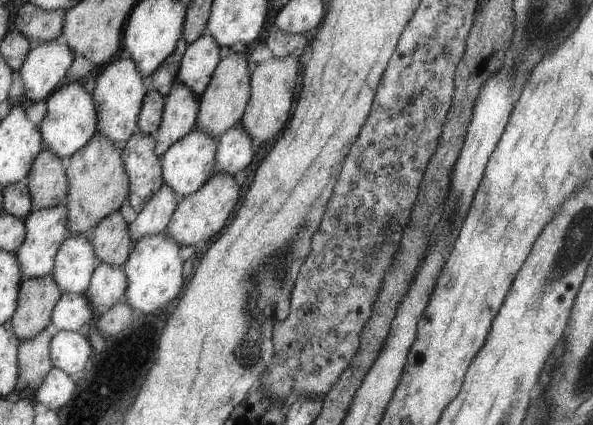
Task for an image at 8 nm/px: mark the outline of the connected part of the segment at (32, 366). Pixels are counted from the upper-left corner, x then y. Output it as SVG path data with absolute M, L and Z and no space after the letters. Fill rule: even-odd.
M47 329L34 338L23 340L19 350L21 377L31 388L38 388L52 372L54 362L51 354L53 336Z

